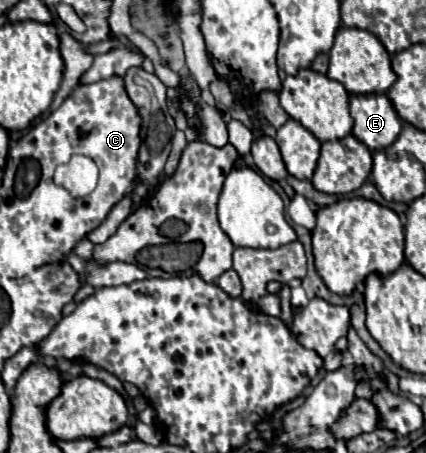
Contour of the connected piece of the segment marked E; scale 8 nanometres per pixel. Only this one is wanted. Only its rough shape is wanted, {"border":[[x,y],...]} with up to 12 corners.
{"border":[[384,93],[352,95],[352,135],[392,145],[402,121]]}

